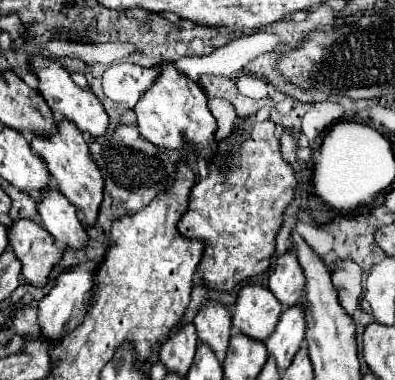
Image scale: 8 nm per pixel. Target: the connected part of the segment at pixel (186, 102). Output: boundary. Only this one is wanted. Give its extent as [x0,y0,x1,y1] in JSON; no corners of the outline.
[134,62,216,162]

